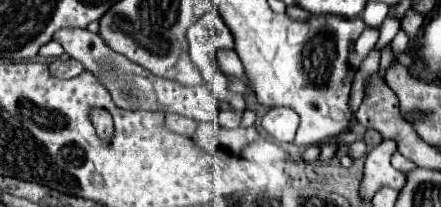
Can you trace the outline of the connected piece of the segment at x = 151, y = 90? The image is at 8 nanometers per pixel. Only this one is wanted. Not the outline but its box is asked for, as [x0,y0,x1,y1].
[54,28,220,122]

